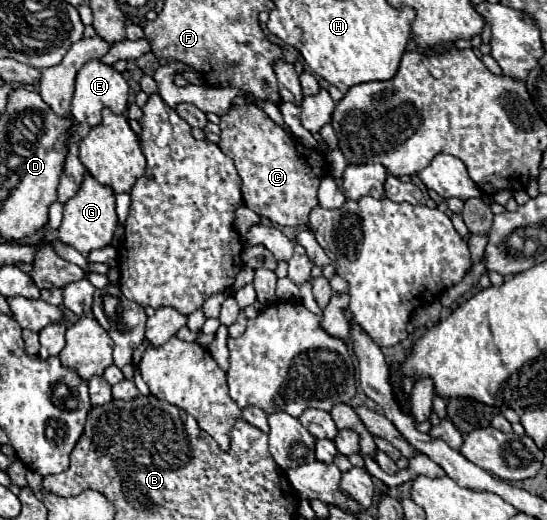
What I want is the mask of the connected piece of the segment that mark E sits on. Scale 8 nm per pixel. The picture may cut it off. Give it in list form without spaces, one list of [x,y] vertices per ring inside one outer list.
[[[89,60],[87,64],[81,66],[81,70],[75,76],[75,92],[73,92],[73,98],[71,98],[71,114],[79,124],[87,122],[89,126],[97,126],[101,122],[103,108],[109,108],[111,112],[117,112],[117,114],[125,114],[127,92],[129,92],[129,86],[119,72],[115,72],[111,66],[107,66],[99,60]]]

